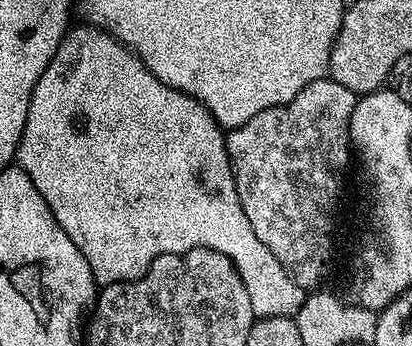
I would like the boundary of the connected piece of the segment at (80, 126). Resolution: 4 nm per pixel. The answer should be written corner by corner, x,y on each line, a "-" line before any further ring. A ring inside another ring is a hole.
89,25
71,26
66,36
60,41
52,61
48,61
48,69
36,81
32,89
32,97
28,101
28,117
24,121
24,133
20,137
17,166
21,167
28,177
32,177
32,185
40,189
40,197
48,201
48,209
52,209
52,217
72,237
72,245
80,249
84,261
94,274
95,284
105,285
108,283
131,283
133,279
140,278
147,269
161,255
182,255
197,247
207,247
213,251
219,251
234,262
234,267
240,273
240,281
244,281
244,289
248,289
248,297
252,297
252,309
255,316
276,317
297,316
300,305
306,300
307,292
276,261
276,256
268,250
268,245
252,233
252,225
248,225
248,217
244,217
244,209
240,205
240,197
236,193
236,181
234,170
230,164
230,155
226,152
226,135
223,128
208,113
208,109
200,101
196,101
191,95
185,95
183,91
171,91
163,85
150,70
136,57
133,51
124,46
116,37
112,37
107,31
99,31
98,28

